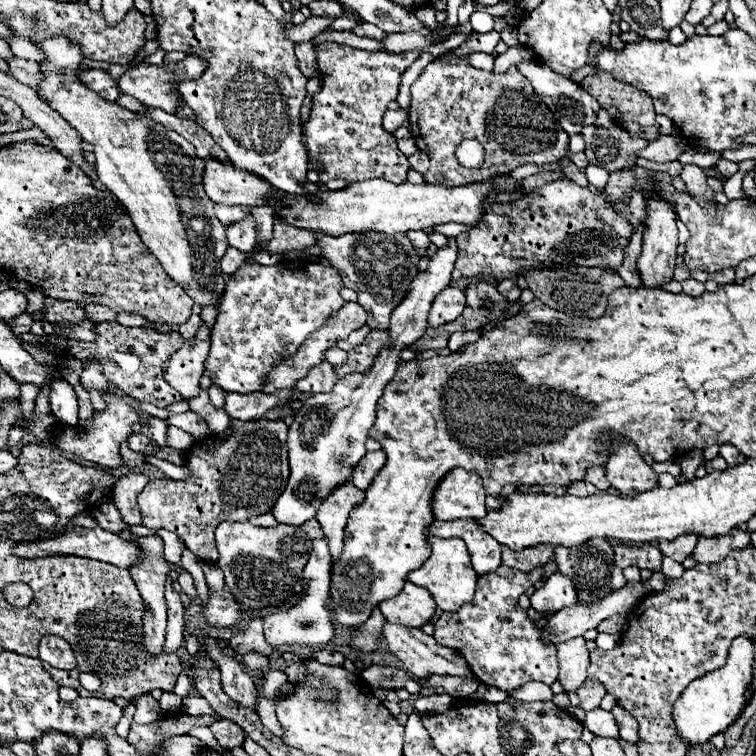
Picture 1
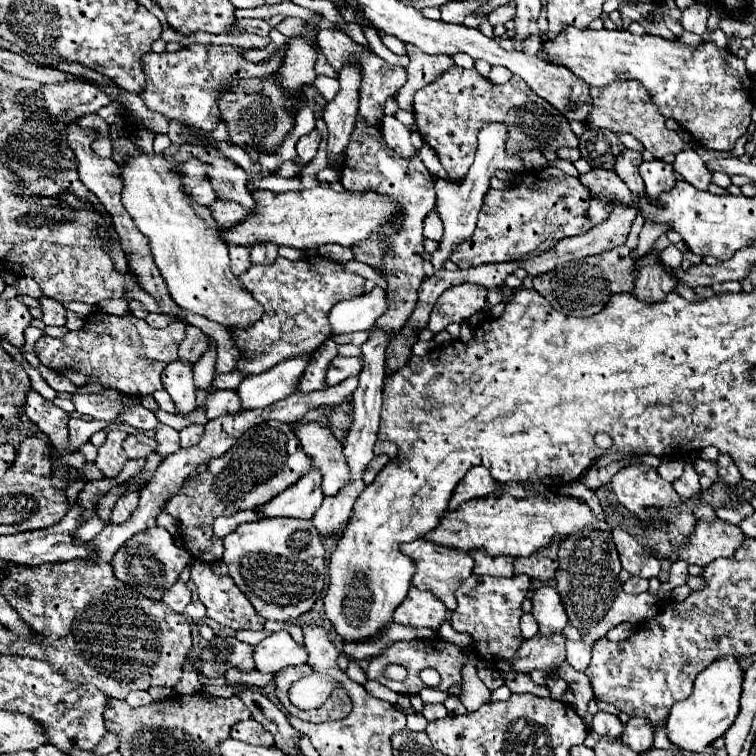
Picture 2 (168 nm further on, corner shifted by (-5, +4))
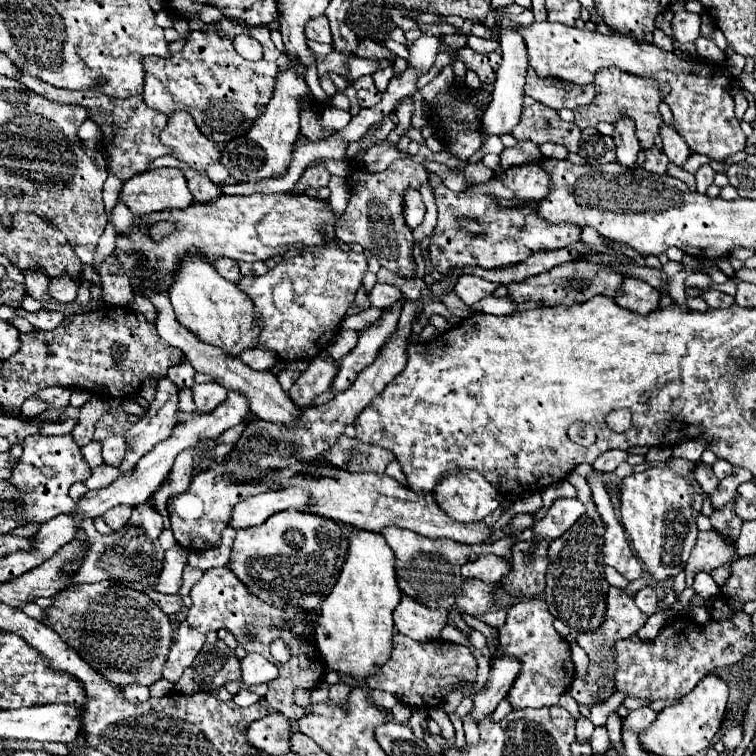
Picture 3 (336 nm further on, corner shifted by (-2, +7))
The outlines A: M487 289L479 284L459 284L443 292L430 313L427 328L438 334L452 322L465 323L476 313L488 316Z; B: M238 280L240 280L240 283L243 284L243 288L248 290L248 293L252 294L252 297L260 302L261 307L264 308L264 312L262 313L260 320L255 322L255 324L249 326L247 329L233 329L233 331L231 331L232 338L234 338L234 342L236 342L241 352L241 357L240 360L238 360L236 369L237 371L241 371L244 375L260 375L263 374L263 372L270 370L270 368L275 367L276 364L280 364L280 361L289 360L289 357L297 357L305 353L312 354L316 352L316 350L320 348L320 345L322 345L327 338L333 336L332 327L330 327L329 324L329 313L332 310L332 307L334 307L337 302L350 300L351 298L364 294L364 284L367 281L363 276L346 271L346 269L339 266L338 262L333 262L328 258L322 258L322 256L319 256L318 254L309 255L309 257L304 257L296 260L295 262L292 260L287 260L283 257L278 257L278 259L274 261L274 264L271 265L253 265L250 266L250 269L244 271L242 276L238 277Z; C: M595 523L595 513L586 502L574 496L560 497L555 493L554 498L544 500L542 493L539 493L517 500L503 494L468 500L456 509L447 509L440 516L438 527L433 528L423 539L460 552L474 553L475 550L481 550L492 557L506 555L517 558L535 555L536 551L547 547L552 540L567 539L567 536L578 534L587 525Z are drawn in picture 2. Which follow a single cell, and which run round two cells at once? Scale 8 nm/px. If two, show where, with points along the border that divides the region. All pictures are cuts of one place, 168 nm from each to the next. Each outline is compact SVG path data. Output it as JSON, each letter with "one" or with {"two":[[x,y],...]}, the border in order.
{"A":"one","B":"one","C":"one"}

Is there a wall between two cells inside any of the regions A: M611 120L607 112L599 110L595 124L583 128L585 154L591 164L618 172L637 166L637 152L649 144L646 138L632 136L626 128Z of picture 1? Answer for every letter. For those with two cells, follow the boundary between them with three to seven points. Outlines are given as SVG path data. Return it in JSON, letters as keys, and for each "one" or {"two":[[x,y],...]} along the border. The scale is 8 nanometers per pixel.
{"A":"one"}

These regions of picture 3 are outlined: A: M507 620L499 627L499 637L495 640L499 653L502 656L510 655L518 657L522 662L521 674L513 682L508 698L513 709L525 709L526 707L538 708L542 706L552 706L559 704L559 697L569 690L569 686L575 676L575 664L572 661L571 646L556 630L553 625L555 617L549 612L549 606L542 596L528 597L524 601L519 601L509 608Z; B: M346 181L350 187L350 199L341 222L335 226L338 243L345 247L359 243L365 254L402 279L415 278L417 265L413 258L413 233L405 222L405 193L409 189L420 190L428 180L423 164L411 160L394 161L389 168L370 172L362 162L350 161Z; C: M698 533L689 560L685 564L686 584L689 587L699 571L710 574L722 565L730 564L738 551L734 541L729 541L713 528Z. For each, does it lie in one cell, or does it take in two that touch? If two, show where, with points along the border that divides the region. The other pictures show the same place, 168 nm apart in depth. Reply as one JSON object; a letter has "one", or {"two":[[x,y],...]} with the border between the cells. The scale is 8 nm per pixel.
{"A":"one","B":"one","C":"one"}

